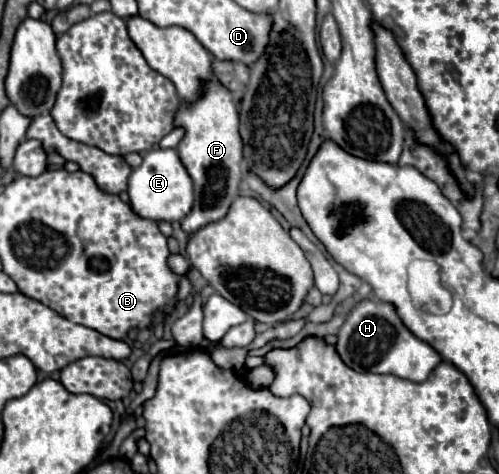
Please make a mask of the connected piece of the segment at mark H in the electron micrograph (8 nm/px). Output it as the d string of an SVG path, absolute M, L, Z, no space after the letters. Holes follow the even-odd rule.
M363 299L359 301L353 311L349 313L347 321L343 323L345 329L339 329L337 353L341 359L353 367L355 371L371 371L371 373L391 373L401 379L409 381L425 381L435 365L441 363L441 355L425 341L417 339L397 317L395 307L383 301ZM383 343L389 343L387 351L383 353Z

